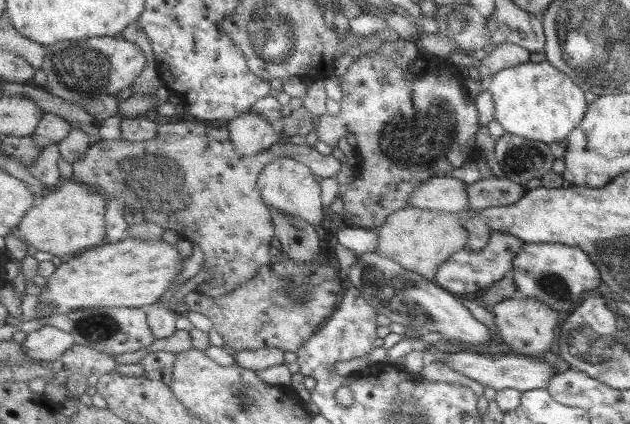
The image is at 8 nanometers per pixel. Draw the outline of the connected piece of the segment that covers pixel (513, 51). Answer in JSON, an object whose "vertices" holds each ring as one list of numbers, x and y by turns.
{"vertices":[[503,42,487,54,480,61,476,68,479,70,481,79,490,73,497,73,499,70,529,62,530,51,516,43]]}

